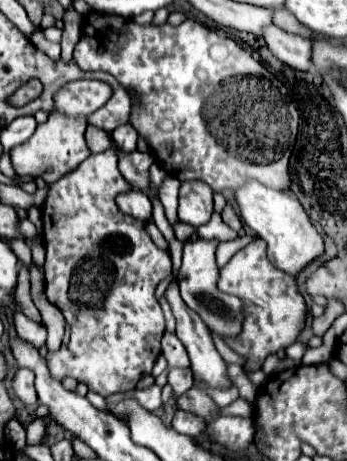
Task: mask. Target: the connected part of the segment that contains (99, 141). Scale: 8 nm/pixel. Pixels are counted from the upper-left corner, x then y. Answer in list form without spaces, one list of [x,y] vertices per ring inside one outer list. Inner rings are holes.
[[[87,127],[85,131],[85,137],[87,137],[87,145],[91,149],[91,153],[101,153],[105,149],[109,149],[109,135],[97,127]]]

